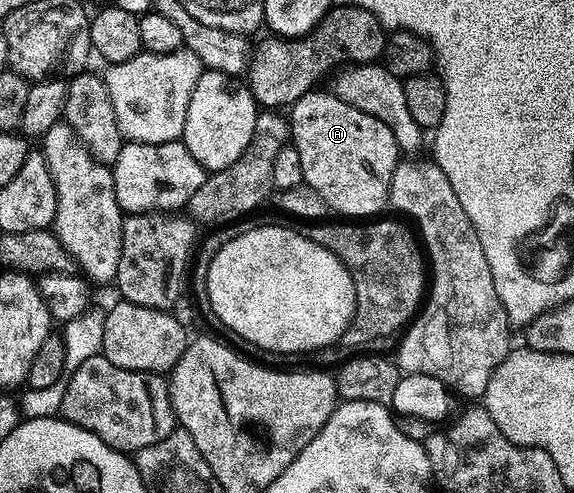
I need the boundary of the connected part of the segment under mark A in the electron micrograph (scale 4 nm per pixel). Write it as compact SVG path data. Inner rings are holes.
M313 88L292 103L290 107L290 142L298 148L298 157L302 159L304 185L314 188L318 196L328 206L333 215L348 220L368 220L379 215L383 206L389 205L388 193L396 166L402 160L402 151L396 142L394 132L374 116L358 112L346 100L338 100L327 89Z

